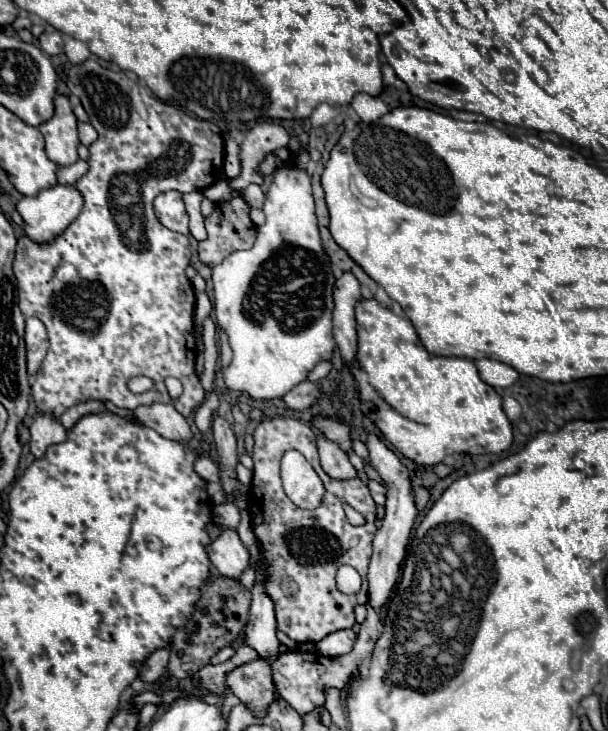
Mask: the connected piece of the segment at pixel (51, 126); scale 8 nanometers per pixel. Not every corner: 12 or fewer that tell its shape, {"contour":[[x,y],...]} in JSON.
{"contour":[[54,97],[40,133],[60,167],[78,161],[78,129],[70,101]]}

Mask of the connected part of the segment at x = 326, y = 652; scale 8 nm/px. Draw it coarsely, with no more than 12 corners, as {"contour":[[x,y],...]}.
{"contour":[[352,629],[330,633],[316,649],[324,657],[342,657],[352,651]]}

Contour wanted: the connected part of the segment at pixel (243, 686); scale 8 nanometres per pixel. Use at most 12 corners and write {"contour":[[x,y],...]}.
{"contour":[[256,659],[232,669],[226,687],[254,715],[274,697],[270,665]]}

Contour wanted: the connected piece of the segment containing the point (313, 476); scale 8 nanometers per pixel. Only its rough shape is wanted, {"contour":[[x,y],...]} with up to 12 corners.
{"contour":[[296,450],[282,457],[282,485],[300,509],[324,501],[324,483]]}

